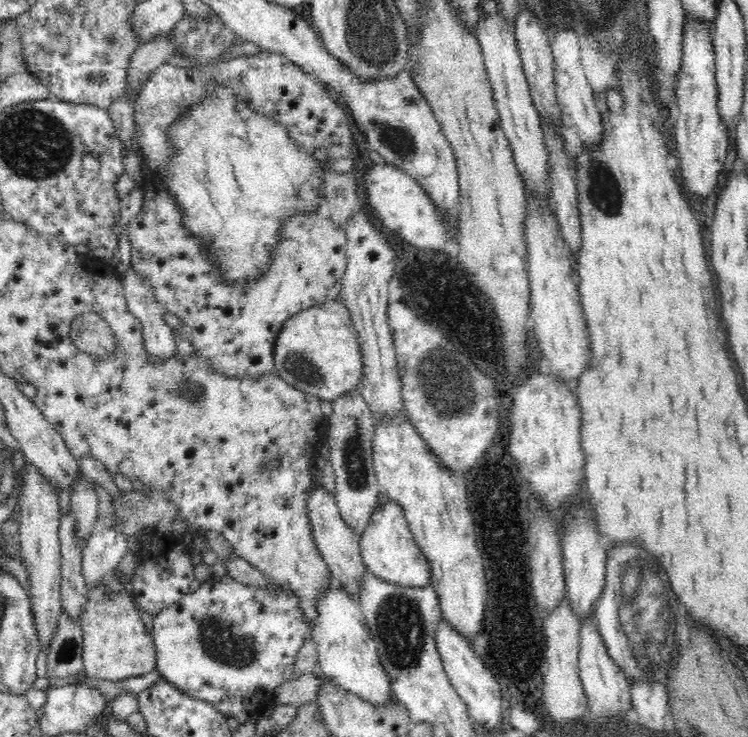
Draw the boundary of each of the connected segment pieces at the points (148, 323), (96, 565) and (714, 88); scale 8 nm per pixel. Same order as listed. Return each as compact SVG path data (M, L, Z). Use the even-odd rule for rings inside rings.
M130 266L121 280L128 311L143 324L143 345L149 354L149 361L166 362L177 350L174 330L164 322L162 315L170 311L158 303L151 292L149 280L137 274Z
M97 528L86 539L82 549L81 573L84 575L84 580L87 587L97 587L103 583L103 578L106 575L112 574L117 570L120 560L124 555L128 554L128 541L124 537L122 531L118 532L116 528Z
M696 19L685 20L683 34L683 55L682 64L678 71L678 84L675 90L675 103L679 112L674 124L674 138L679 152L678 159L674 165L682 173L682 179L690 193L698 195L702 199L707 198L716 190L718 176L722 172L728 154L728 134L724 129L722 117L718 112L718 85L715 79L715 46L713 45L712 28L706 21L696 21Z

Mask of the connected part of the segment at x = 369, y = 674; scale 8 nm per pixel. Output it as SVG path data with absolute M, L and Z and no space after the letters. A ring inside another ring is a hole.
M333 581L331 587L323 592L315 602L318 613L312 627L311 638L316 642L319 664L317 669L327 679L338 684L349 693L354 693L376 708L386 708L398 704L388 681L388 675L378 657L362 607L350 597L344 587Z

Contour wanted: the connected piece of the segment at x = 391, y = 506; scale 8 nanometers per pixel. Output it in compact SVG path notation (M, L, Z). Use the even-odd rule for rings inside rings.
M382 500L372 513L370 522L360 537L360 550L364 564L380 580L412 588L432 584L428 559L415 541L402 507L398 503Z

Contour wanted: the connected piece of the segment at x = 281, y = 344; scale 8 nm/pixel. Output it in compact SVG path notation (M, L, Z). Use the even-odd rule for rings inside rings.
M338 300L300 311L281 326L274 345L276 373L302 392L335 401L341 394L361 387L363 362L350 311Z

